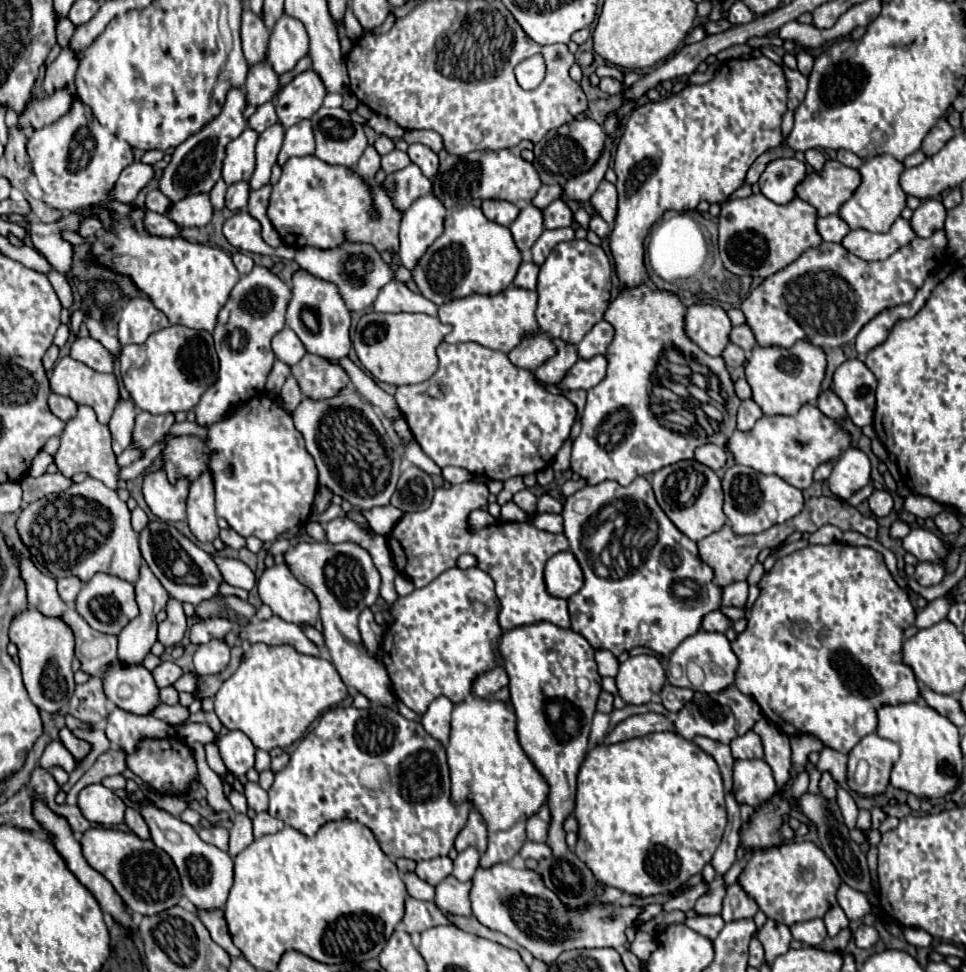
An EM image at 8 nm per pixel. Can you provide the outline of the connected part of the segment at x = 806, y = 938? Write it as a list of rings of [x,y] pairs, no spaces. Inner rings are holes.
[[[815,918],[815,920],[809,920],[809,922],[801,922],[801,924],[793,924],[791,926],[791,934],[795,940],[803,942],[803,944],[809,944],[809,946],[817,946],[825,940],[827,936],[827,930],[825,930],[825,924],[821,918]]]

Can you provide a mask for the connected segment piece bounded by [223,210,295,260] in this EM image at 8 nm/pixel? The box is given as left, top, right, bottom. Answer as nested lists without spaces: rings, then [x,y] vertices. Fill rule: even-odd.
[[[245,210],[237,212],[223,224],[223,234],[227,242],[239,250],[245,252],[255,252],[255,254],[278,256],[282,259],[293,260],[295,249],[289,248],[272,248],[267,246],[261,238],[261,224]]]

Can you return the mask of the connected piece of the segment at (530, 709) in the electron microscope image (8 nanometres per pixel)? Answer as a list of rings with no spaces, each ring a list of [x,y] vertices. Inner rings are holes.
[[[545,622],[505,632],[499,650],[505,660],[503,666],[509,674],[511,704],[517,714],[521,748],[551,788],[547,804],[553,820],[547,844],[553,848],[553,856],[539,860],[539,872],[547,888],[557,894],[569,894],[569,898],[561,898],[569,908],[599,902],[599,886],[589,868],[577,868],[581,862],[575,858],[575,854],[569,854],[563,830],[563,820],[575,808],[577,772],[585,752],[589,750],[591,718],[601,692],[601,676],[597,674],[597,664],[593,658],[595,650],[581,634]]]

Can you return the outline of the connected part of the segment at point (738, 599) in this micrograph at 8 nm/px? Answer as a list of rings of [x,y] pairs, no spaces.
[[[733,582],[721,590],[723,606],[745,606],[747,600],[747,582]]]

